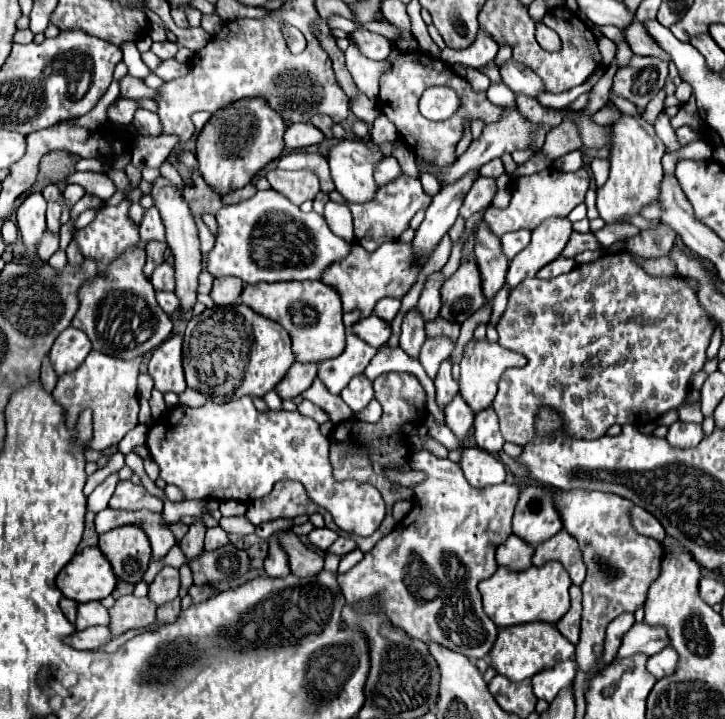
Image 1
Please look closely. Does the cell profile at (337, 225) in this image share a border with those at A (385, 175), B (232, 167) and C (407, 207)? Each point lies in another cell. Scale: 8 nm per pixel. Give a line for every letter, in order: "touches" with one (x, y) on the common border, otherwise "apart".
A: apart
B: apart
C: touches (352, 220)

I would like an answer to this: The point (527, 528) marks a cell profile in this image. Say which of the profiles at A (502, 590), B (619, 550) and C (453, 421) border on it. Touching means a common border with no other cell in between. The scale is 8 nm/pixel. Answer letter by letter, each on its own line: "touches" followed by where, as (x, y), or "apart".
A: apart
B: touches (555, 507)
C: apart

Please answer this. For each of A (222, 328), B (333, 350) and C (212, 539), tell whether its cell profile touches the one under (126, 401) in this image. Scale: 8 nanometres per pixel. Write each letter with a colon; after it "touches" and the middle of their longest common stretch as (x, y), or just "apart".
A: apart
B: apart
C: apart

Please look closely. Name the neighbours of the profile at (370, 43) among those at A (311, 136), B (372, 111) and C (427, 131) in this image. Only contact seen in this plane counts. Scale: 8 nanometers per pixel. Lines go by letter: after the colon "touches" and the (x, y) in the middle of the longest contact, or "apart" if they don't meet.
A: apart
B: apart
C: touches (390, 52)

